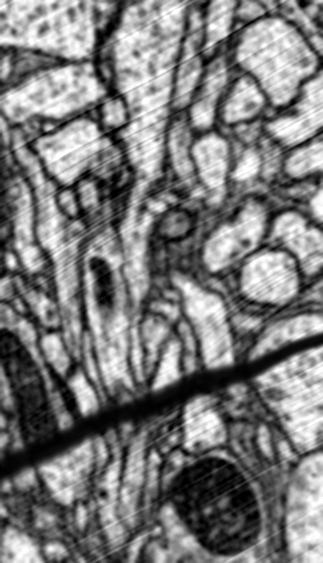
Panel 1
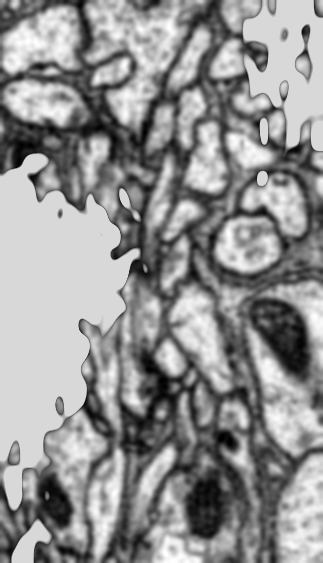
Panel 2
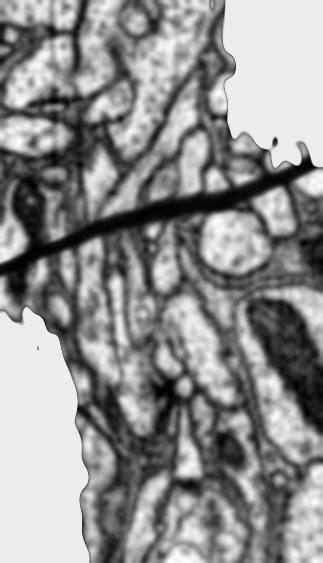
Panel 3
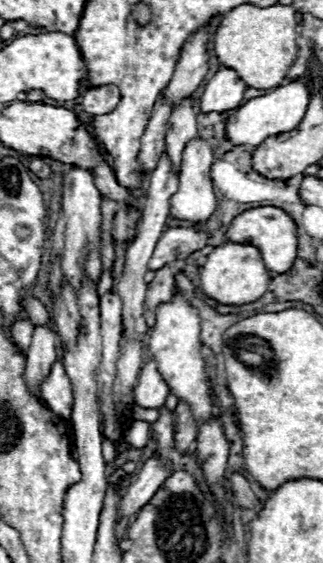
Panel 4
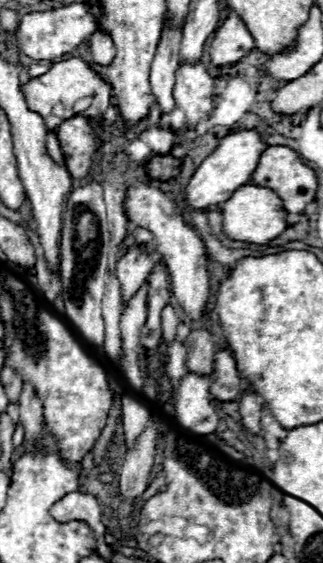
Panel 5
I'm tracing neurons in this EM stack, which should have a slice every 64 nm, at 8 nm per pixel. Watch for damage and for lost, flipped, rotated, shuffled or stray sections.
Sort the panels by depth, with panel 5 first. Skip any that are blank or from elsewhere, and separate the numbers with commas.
5, 1, 4, 2, 3

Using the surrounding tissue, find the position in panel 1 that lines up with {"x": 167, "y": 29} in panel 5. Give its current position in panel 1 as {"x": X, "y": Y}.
{"x": 182, "y": 88}

